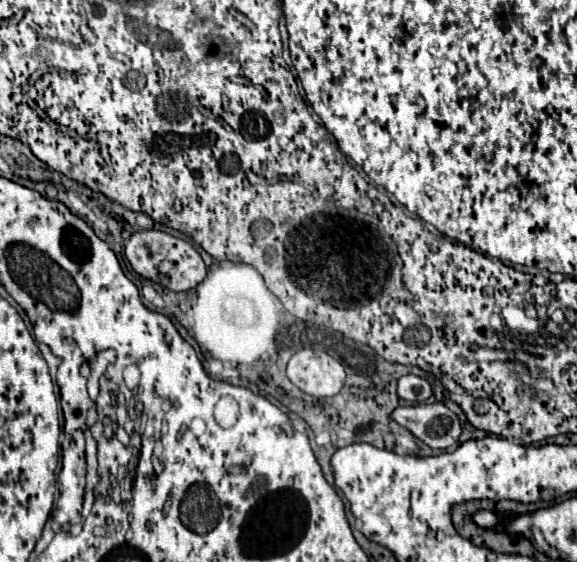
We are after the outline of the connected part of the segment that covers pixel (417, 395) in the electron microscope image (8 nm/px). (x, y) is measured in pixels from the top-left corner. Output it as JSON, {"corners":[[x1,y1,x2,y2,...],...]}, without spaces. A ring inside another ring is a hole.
{"corners":[[407,374,399,378,397,394,407,402,425,402,431,398,431,384,425,378]]}

